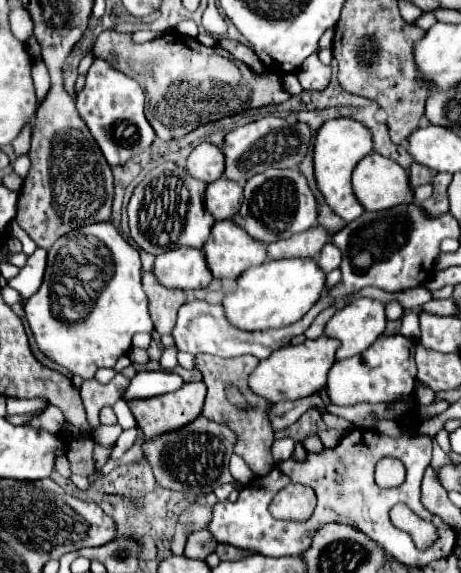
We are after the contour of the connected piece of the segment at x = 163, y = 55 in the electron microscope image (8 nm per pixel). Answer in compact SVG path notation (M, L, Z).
M104 30L92 52L96 58L112 62L118 72L138 80L146 94L146 118L162 140L180 140L198 126L228 114L234 116L250 108L282 104L290 98L290 94L282 90L280 74L268 72L258 76L244 62L230 60L228 54L206 48L198 40L180 34L164 34L156 40L134 44L130 34Z

